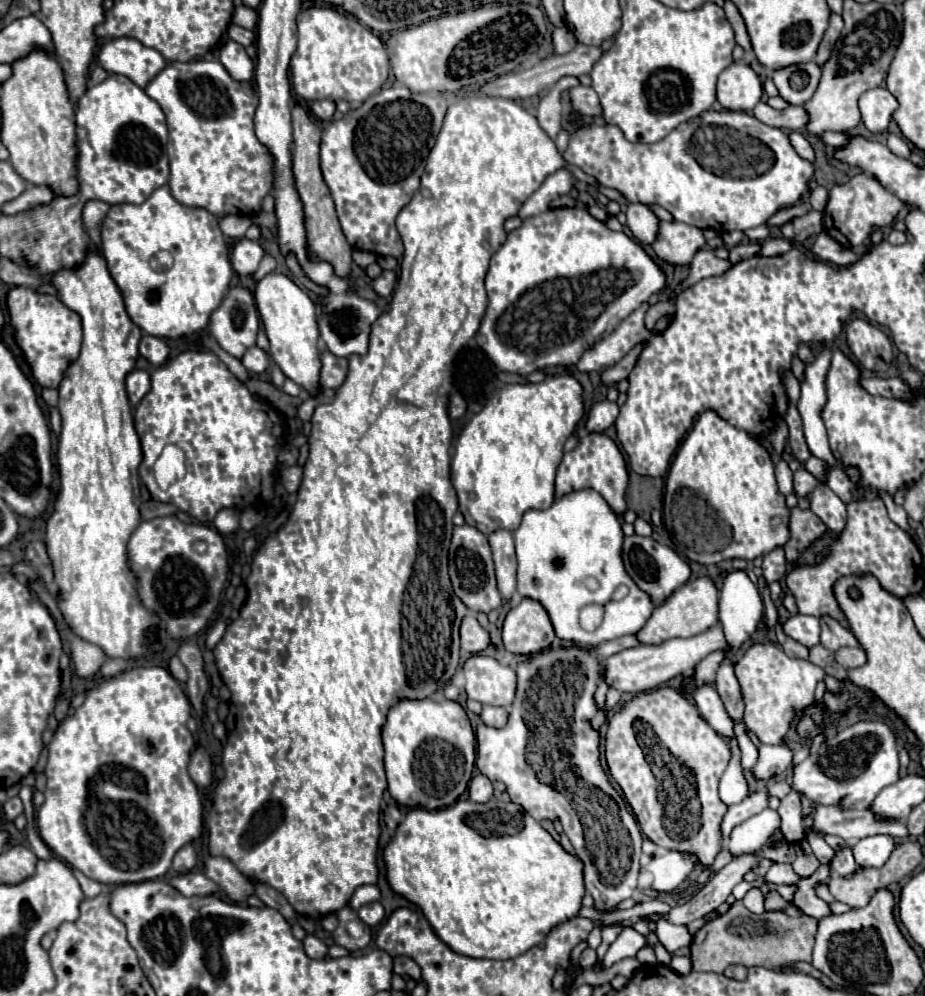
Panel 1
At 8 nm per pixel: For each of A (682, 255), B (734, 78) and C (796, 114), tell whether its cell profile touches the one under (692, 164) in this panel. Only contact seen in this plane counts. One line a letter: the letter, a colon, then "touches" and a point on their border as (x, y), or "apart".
A: touches (689, 224)
B: touches (738, 110)
C: touches (766, 123)

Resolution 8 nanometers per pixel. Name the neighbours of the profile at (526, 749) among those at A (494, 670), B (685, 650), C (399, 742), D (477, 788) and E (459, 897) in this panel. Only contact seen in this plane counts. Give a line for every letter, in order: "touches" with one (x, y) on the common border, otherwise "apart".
A: touches (516, 687)
B: touches (599, 667)
C: touches (476, 750)
D: touches (485, 776)
E: touches (582, 871)

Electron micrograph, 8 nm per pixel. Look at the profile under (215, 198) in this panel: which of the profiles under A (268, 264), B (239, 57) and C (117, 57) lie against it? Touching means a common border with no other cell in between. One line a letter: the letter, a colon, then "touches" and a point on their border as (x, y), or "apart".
A: apart
B: touches (229, 72)
C: touches (156, 75)

